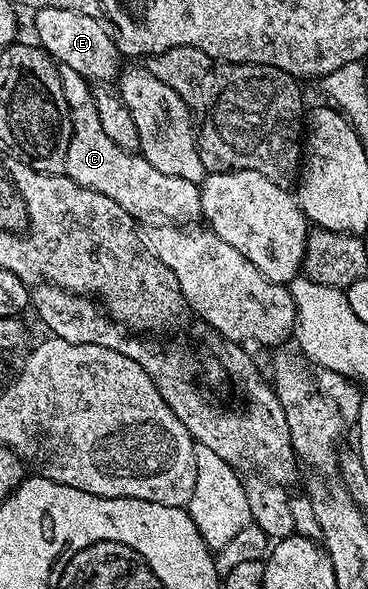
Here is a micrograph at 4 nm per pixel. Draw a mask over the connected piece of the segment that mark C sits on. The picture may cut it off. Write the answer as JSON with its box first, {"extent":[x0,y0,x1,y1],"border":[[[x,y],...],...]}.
{"extent":[59,66,201,225],"border":[[[66,66],[59,68],[62,89],[66,93],[68,115],[72,119],[72,136],[66,149],[63,174],[71,177],[78,185],[106,193],[110,201],[118,201],[134,217],[161,215],[161,220],[172,225],[192,225],[201,218],[200,188],[182,177],[170,177],[170,173],[158,173],[143,155],[124,151],[102,130],[98,121],[98,109],[92,96],[93,90],[83,75],[74,73]]]}

